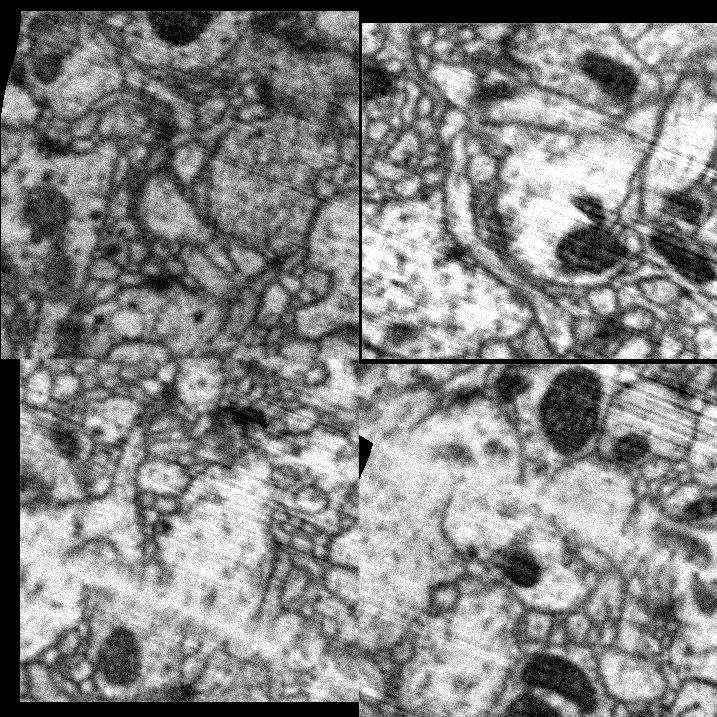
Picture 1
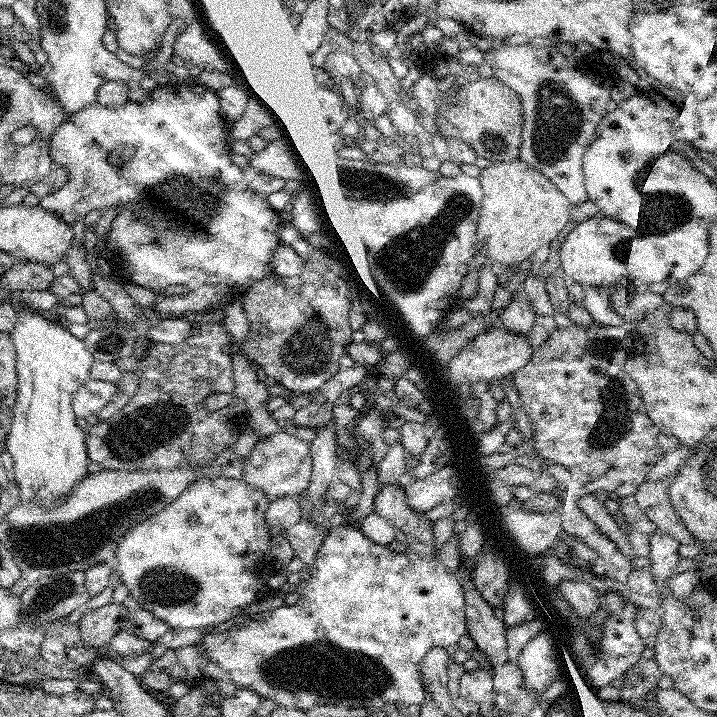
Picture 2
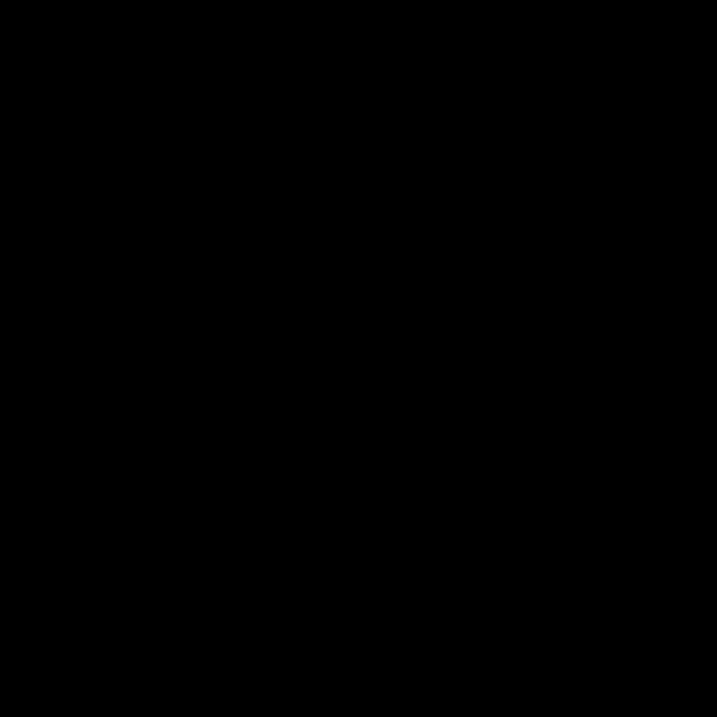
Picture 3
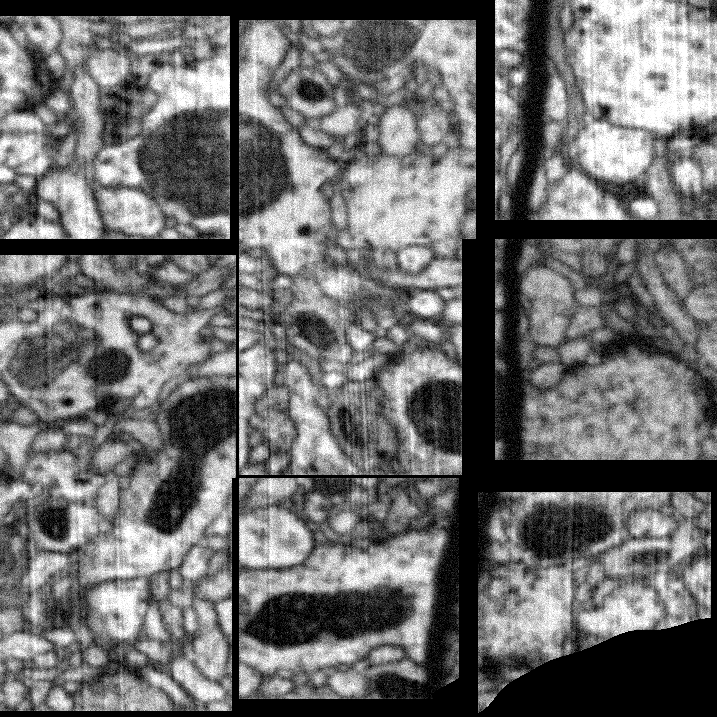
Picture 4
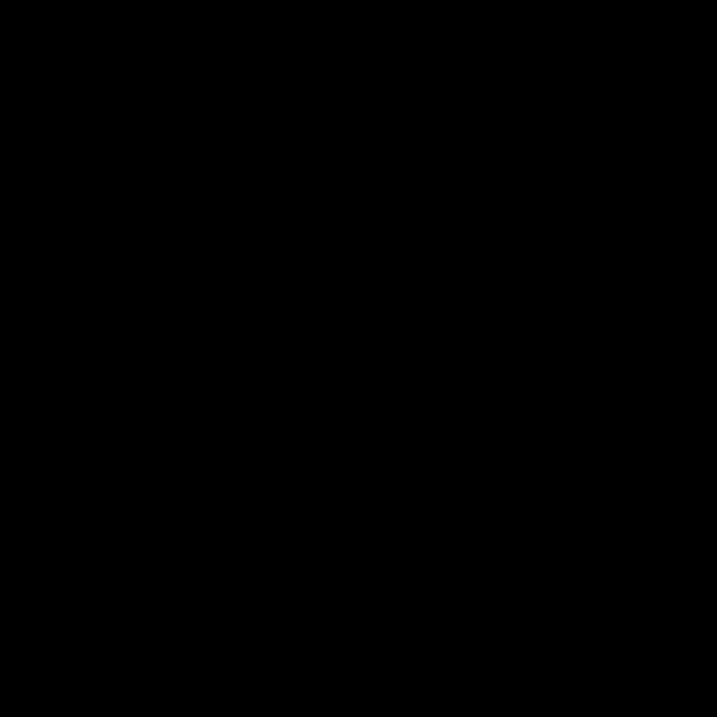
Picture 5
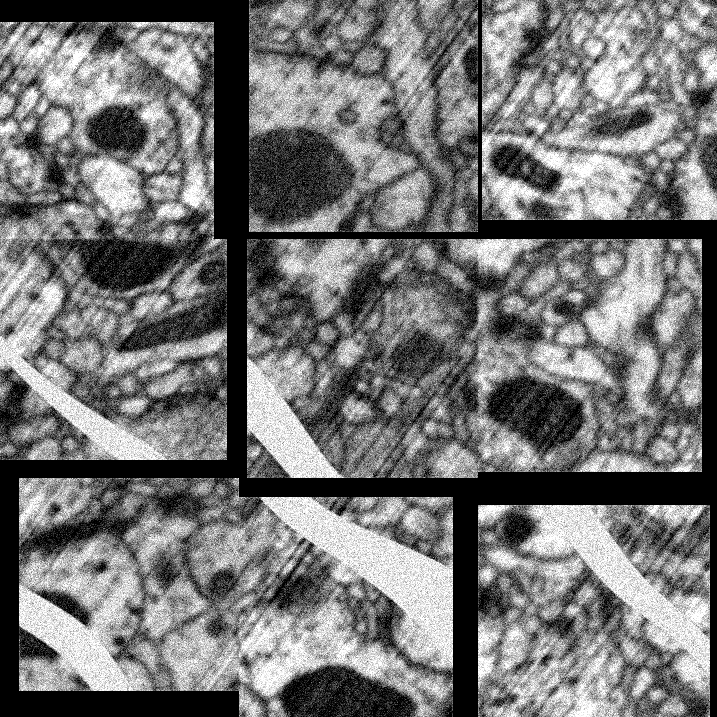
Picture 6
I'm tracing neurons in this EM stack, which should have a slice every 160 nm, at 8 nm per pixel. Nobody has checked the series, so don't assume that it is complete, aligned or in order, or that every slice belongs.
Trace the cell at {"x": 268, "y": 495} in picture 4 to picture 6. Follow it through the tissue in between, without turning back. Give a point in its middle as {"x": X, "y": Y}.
{"x": 419, "y": 522}

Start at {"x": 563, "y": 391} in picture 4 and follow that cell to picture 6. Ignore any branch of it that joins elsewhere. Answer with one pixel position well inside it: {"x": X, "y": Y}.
{"x": 114, "y": 114}

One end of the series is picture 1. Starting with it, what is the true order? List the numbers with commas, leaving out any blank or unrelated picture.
1, 2, 6, 4

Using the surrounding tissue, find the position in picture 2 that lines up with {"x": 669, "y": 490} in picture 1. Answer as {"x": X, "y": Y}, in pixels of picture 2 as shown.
{"x": 449, "y": 177}

